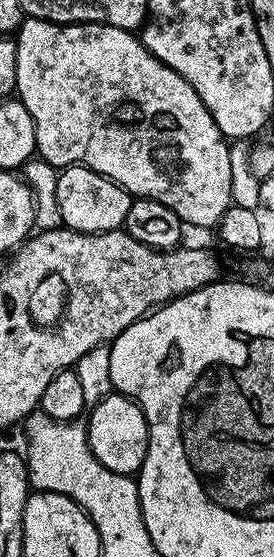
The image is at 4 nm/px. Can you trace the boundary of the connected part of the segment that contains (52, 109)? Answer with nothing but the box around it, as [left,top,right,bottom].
[16,17,232,228]

